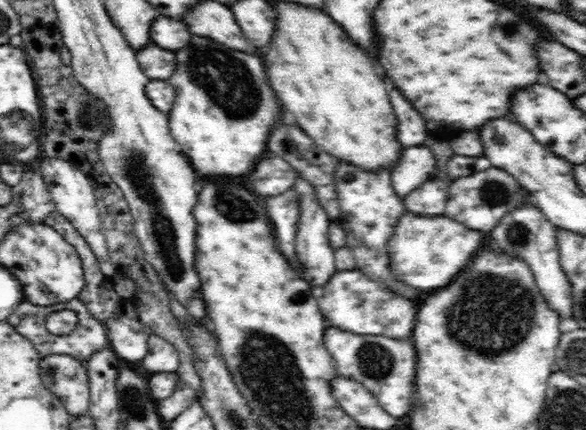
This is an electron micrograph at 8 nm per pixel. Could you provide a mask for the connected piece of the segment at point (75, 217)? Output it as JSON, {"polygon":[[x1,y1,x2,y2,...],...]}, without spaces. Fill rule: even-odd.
{"polygon":[[41,157,38,161,37,170,47,184,55,210,64,216,68,222,71,222,76,231,86,239,92,252,96,255,101,272,113,278,118,273,118,268,111,259,106,236,102,233,103,226,100,223,100,215,98,215,91,181,88,180,82,170,62,160,62,158]]}

